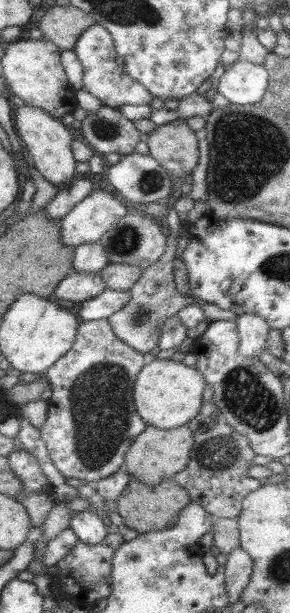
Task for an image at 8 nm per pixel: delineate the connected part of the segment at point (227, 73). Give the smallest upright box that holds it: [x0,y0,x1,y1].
[217,58,269,104]

